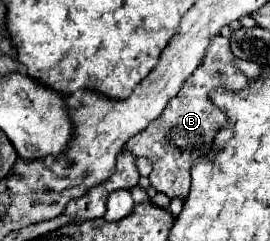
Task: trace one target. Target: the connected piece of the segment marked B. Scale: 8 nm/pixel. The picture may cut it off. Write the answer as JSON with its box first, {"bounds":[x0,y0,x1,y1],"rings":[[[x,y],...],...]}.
{"bounds":[126,35,248,199],"rings":[[[222,35],[212,37],[200,69],[196,69],[196,73],[192,73],[192,77],[184,81],[180,93],[170,101],[170,105],[162,111],[162,115],[126,143],[126,149],[132,151],[132,155],[150,159],[152,173],[148,179],[156,191],[162,191],[168,197],[180,197],[180,199],[188,197],[190,167],[198,157],[202,157],[212,149],[214,135],[218,133],[218,129],[226,125],[226,115],[210,103],[208,93],[218,87],[242,89],[246,85],[248,85],[248,77],[234,67],[230,39]]]}

